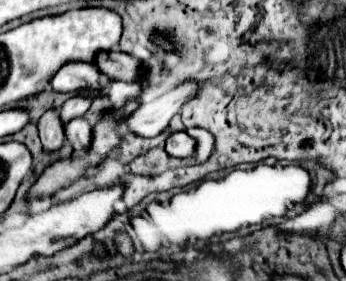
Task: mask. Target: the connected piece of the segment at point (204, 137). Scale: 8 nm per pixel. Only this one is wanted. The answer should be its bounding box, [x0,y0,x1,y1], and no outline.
[186,128,214,162]

